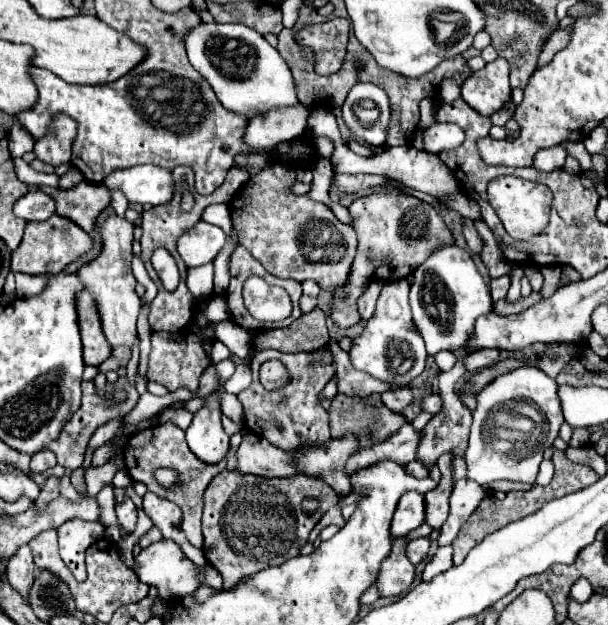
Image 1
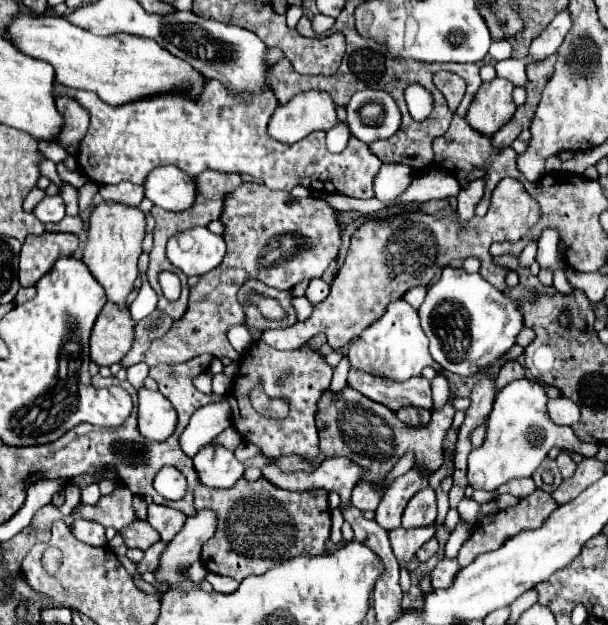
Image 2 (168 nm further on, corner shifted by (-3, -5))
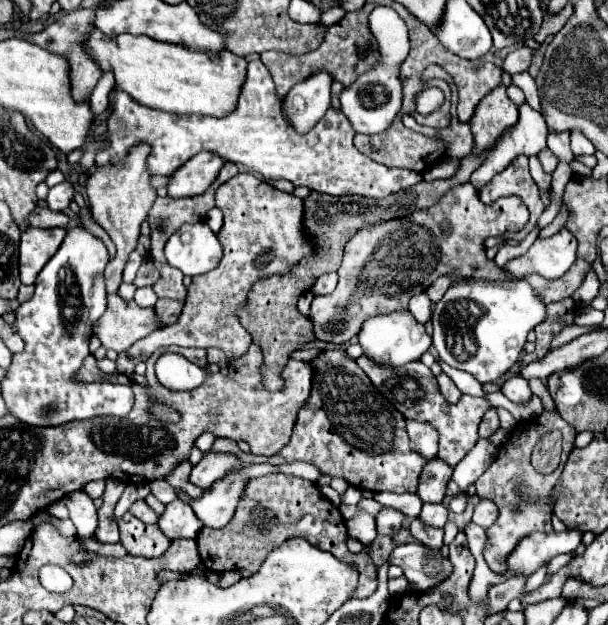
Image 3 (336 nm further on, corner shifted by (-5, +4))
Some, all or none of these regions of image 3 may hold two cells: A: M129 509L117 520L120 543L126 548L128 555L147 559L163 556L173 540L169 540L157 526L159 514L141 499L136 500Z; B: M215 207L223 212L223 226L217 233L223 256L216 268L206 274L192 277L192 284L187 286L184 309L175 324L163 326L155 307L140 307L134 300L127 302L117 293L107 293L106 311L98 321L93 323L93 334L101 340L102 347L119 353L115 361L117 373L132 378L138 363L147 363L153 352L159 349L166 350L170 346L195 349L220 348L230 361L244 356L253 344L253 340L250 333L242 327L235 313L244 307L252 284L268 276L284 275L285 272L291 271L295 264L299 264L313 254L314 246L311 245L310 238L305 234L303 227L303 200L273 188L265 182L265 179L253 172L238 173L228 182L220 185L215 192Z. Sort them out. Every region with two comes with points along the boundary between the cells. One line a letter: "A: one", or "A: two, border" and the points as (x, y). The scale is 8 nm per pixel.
A: two, border (129, 510), (145, 523), (156, 524)
B: two, border (163, 327), (155, 329), (148, 335), (138, 339), (119, 353)

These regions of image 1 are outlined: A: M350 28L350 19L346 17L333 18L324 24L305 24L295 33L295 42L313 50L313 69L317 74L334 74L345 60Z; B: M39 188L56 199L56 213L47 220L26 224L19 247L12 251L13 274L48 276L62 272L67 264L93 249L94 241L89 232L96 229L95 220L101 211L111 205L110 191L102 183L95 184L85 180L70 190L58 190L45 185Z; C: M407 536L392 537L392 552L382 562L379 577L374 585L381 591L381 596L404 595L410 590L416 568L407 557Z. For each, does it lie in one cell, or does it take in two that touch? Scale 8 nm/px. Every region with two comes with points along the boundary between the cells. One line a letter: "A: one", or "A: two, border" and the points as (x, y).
A: one
B: two, border (56, 214), (63, 218), (68, 218), (88, 233)
C: one

